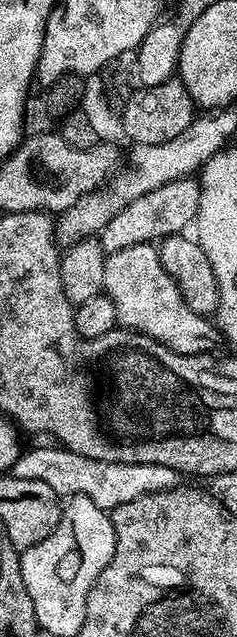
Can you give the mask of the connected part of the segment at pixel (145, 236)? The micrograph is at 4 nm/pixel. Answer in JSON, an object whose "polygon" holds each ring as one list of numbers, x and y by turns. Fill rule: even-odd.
{"polygon":[[193,177,178,179,161,186,160,189,142,194,136,201,131,201,125,209,118,211,100,231,99,240,104,254,120,252,130,245,151,243,167,238,168,235,180,234,194,222,194,217,199,211,199,203,200,187,198,180]]}

